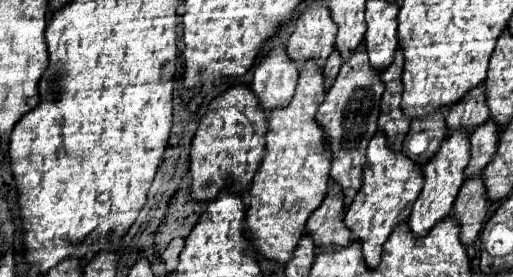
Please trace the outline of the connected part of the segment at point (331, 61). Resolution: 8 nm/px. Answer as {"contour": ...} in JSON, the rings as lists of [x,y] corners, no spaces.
{"contour":[[[335,49],[335,51],[329,55],[327,63],[325,63],[325,77],[327,77],[327,81],[325,81],[325,89],[329,89],[329,85],[331,85],[333,79],[337,77],[339,67],[341,67],[341,55],[339,55],[339,51]]]}

